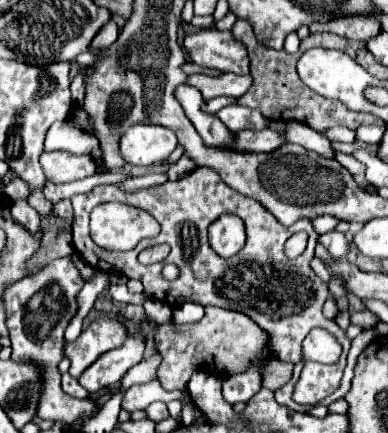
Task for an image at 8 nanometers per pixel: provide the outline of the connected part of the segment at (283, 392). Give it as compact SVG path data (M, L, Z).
M294 373L294 375L292 375L292 379L290 379L284 387L280 387L274 395L276 395L276 401L278 401L278 403L282 403L282 405L286 405L288 409L292 409L292 411L306 411L308 407L292 407L292 405L298 405L298 403L294 403L294 401L292 401L292 389L294 389L294 385L296 385L298 377L300 377L300 375L296 375L296 373Z

